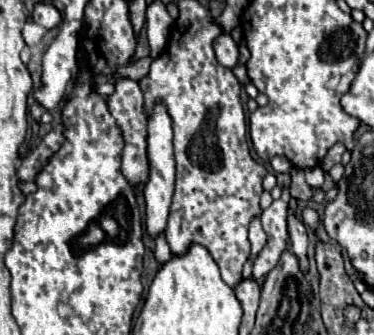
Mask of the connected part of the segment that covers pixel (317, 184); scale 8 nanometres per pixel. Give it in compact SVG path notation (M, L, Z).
M317 166L317 168L309 168L305 170L305 178L307 178L307 184L313 186L313 188L321 188L323 180L325 180L325 172Z

